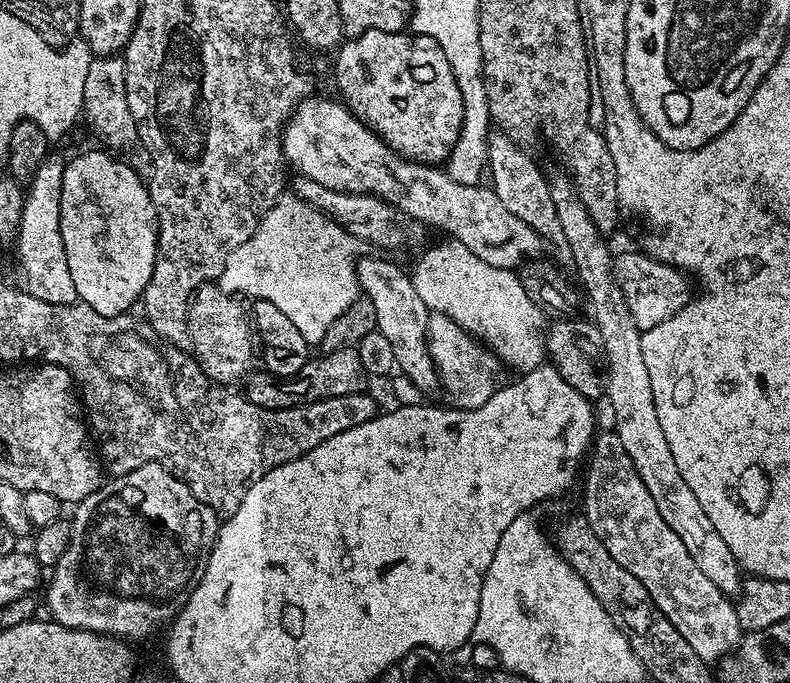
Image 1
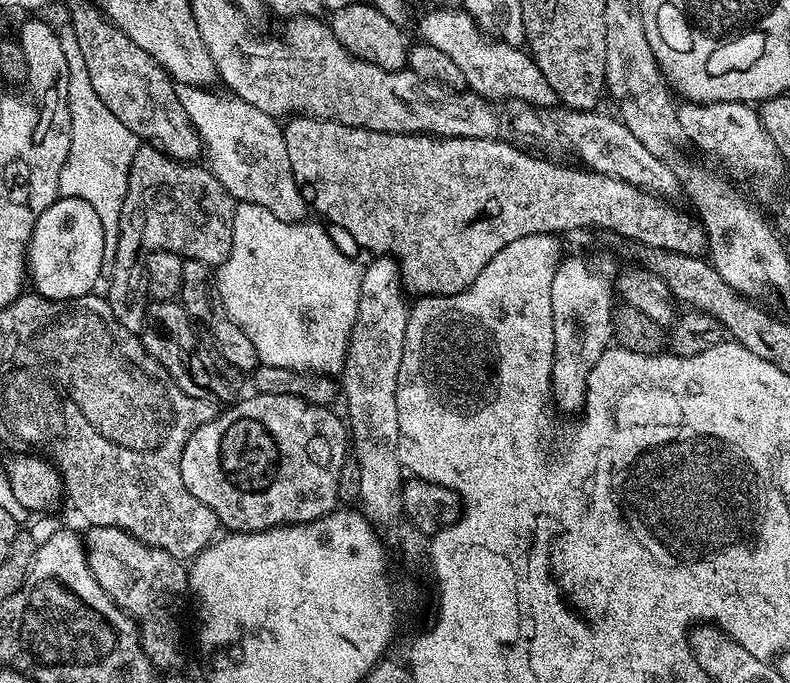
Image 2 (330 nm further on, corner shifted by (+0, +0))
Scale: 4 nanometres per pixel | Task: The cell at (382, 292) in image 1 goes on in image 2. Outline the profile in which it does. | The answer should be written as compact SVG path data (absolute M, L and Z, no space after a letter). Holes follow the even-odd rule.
M184 86L179 89L182 110L186 110L186 118L200 135L203 155L208 156L208 164L216 175L215 183L225 188L233 200L241 204L262 206L262 210L270 210L274 218L282 218L291 224L303 221L306 201L300 193L300 183L294 178L294 170L290 170L290 158L286 154L286 138L281 121L270 114L262 114L250 102L242 102L237 96L225 94L223 91L212 92L211 87L194 88Z

